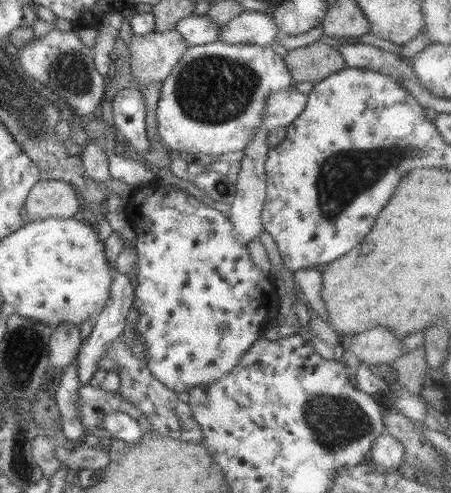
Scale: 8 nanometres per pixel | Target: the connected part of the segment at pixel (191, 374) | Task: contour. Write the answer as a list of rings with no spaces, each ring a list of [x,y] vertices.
[[[175,187],[166,188],[166,198],[134,198],[136,212],[146,222],[160,226],[154,230],[134,230],[138,274],[134,278],[134,308],[140,316],[135,326],[146,347],[146,366],[164,386],[178,394],[200,384],[226,377],[237,366],[250,345],[265,334],[267,324],[276,318],[278,295],[274,278],[264,275],[250,259],[247,247],[238,242],[230,219]]]

